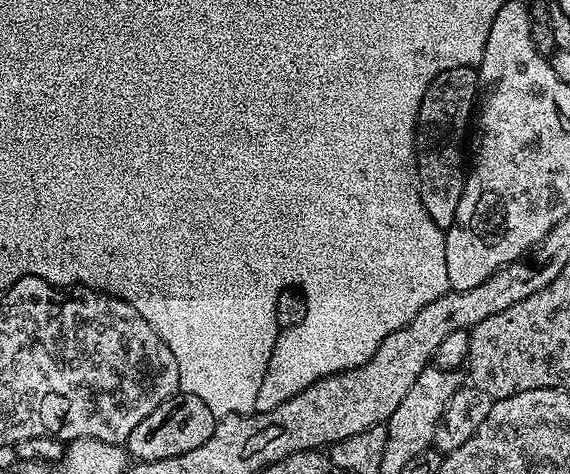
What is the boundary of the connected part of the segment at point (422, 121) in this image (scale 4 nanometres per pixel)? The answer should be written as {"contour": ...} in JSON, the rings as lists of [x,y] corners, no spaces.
{"contour":[[[458,64],[454,68],[446,68],[428,86],[424,94],[424,102],[420,102],[418,129],[414,131],[414,148],[418,153],[418,182],[428,214],[436,226],[443,230],[450,228],[456,218],[456,206],[460,206],[462,191],[466,188],[467,169],[462,168],[462,143],[466,140],[466,127],[472,124],[476,112],[476,101],[480,96],[480,81],[477,71],[469,64]]]}

